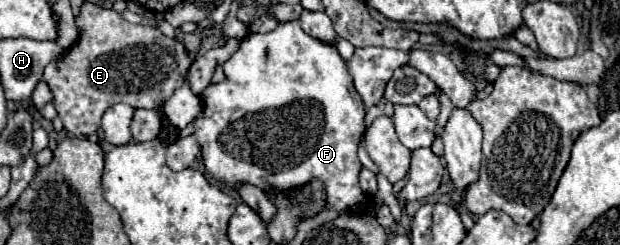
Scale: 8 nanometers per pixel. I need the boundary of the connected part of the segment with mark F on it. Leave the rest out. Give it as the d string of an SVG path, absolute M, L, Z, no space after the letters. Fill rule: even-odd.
M287 21L269 33L249 33L243 37L239 49L223 63L223 69L227 81L211 83L203 89L203 109L191 123L201 147L203 165L213 179L229 189L249 183L261 191L275 189L281 193L319 179L327 187L325 209L345 213L365 211L371 205L373 197L367 197L359 187L361 163L357 159L357 147L365 133L365 107L335 45L307 35L299 21ZM295 99L295 107L285 107Z

